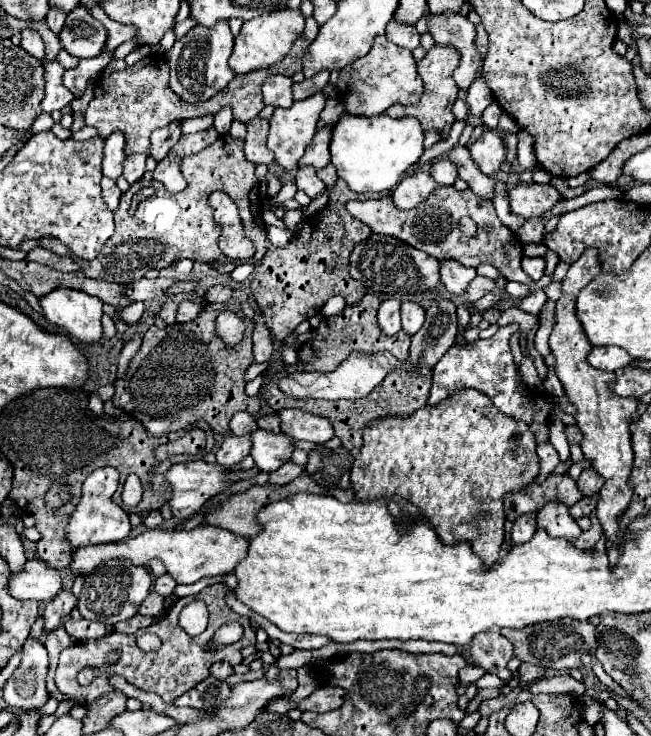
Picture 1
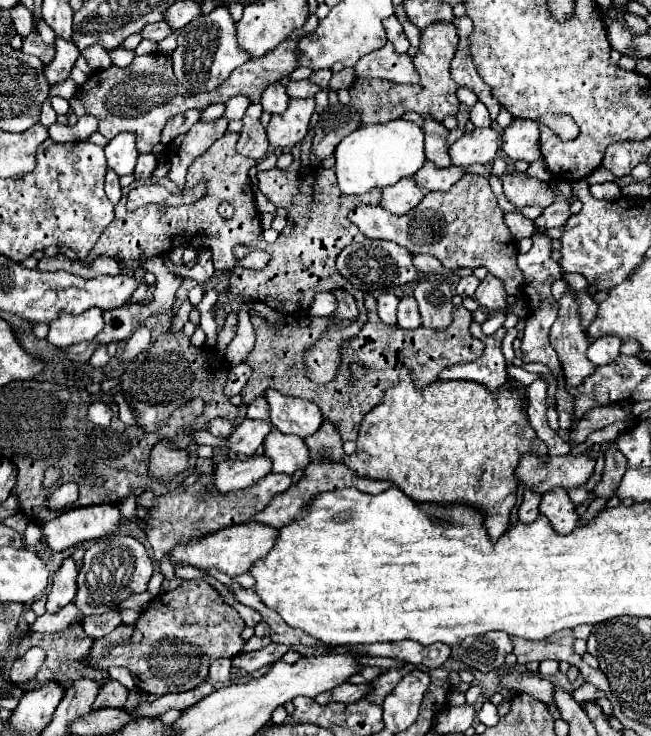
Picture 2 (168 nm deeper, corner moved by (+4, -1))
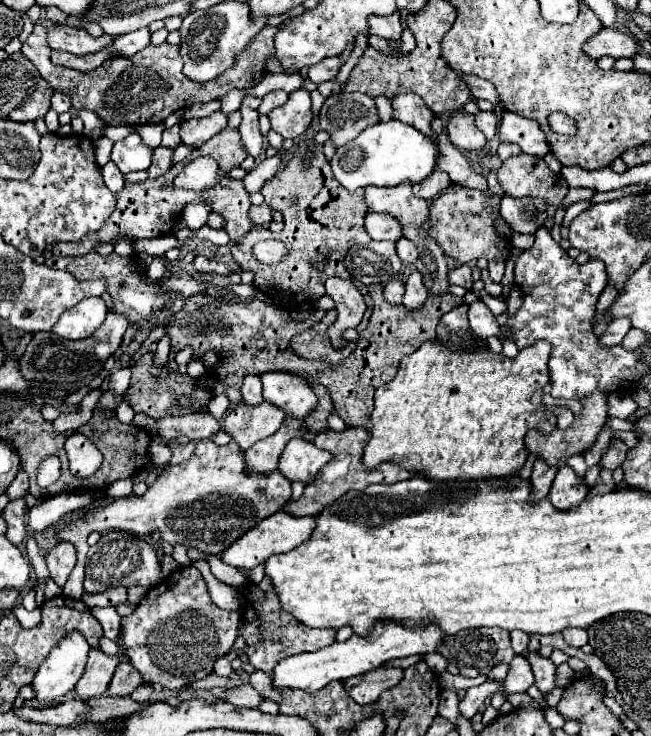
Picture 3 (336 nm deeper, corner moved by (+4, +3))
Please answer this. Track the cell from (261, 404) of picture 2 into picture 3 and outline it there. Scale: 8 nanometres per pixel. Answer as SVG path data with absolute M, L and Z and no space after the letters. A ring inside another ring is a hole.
M246 375L246 379L242 381L242 389L240 391L242 391L242 399L248 405L262 403L262 383L260 383L260 377Z

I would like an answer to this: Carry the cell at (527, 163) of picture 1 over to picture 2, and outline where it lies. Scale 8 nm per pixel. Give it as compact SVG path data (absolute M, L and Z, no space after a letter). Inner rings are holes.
M514 119L502 133L502 149L514 161L540 159L540 119Z

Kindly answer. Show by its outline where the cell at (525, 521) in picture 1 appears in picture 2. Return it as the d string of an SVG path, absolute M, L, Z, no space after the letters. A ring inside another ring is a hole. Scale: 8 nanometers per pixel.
M526 489L524 491L524 501L522 501L520 509L518 509L518 519L522 523L532 523L538 517L538 505L540 505L540 495Z

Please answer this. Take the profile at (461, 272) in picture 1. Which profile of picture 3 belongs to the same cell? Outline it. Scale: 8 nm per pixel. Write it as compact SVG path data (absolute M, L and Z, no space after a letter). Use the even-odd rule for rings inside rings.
M398 239L396 241L396 255L400 257L402 263L414 263L418 257L418 251L416 251L414 243L410 243L408 239Z

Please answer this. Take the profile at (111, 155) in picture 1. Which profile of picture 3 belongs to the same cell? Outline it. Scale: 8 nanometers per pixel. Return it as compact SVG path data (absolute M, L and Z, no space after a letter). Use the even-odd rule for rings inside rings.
M132 133L126 139L114 143L112 161L126 175L130 171L148 169L152 163L152 153L154 153L154 149L150 145L144 145L142 137L138 133Z

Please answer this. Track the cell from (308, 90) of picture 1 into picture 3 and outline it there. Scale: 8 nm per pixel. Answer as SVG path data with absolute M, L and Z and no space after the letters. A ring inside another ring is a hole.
M340 57L322 59L322 63L318 63L318 65L314 65L314 67L308 69L308 79L310 79L312 83L316 83L316 85L320 85L320 83L324 83L324 81L332 81L332 79L338 75L342 63L344 63L344 61L342 61Z

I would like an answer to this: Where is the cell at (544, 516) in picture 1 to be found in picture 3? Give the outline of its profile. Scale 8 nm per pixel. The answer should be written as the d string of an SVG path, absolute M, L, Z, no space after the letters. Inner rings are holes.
M564 465L550 489L550 501L556 509L566 511L570 507L574 507L576 503L580 503L582 499L586 499L588 495L588 485L584 481L584 477L576 475L576 471L572 471L568 465Z

